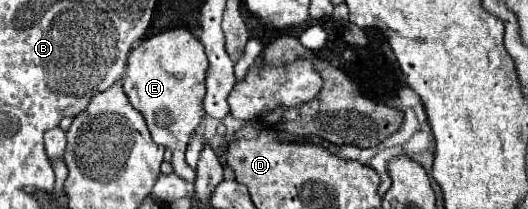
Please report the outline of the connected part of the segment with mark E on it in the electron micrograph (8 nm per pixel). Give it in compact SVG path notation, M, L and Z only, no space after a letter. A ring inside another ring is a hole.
M174 28L140 40L128 56L124 76L124 92L130 104L144 116L154 142L172 150L174 172L186 182L196 180L184 160L184 150L190 134L204 116L202 100L206 96L206 74L208 58L202 42L190 30Z

